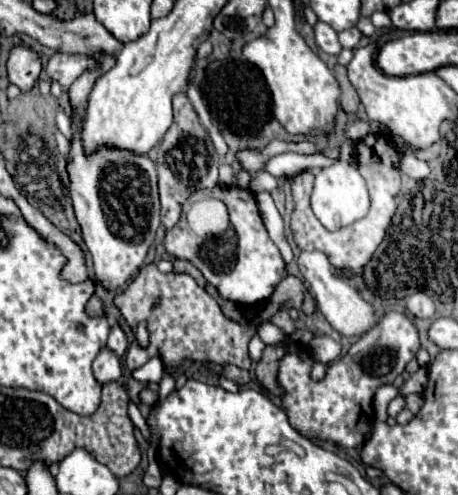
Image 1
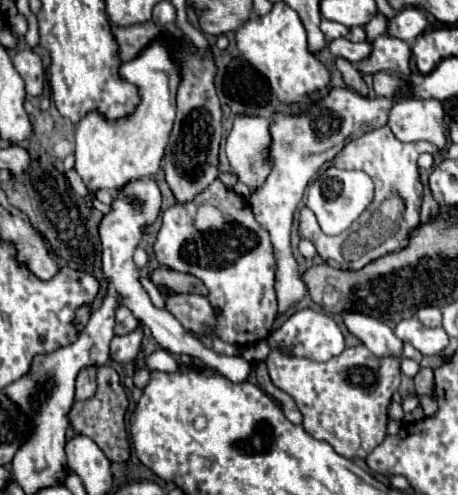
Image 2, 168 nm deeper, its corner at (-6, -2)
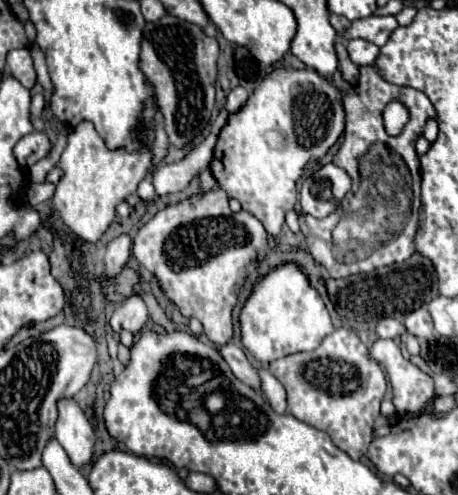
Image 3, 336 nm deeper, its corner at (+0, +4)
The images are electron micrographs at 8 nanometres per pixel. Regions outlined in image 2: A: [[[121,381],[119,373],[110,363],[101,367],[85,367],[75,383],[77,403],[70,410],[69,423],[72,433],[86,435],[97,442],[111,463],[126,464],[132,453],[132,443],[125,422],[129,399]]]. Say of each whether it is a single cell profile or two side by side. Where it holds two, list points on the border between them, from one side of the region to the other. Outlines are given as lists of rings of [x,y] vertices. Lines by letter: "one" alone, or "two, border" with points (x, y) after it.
A: two, border (97, 367), (94, 371), (93, 393), (77, 401)

